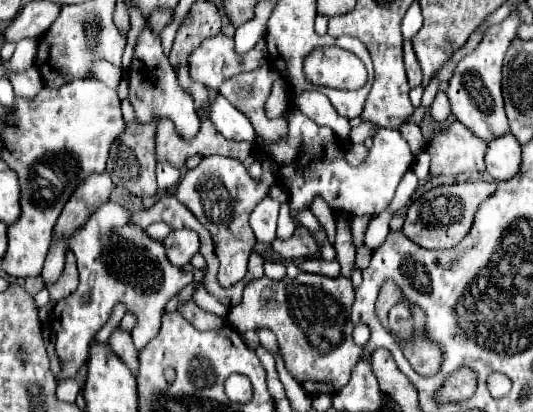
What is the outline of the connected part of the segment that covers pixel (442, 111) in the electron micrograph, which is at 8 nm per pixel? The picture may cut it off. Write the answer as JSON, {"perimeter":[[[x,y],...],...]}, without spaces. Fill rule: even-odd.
{"perimeter":[[[438,91],[435,100],[433,100],[433,104],[431,104],[431,118],[435,120],[435,122],[443,122],[443,120],[447,120],[449,118],[449,100],[443,92]]]}

